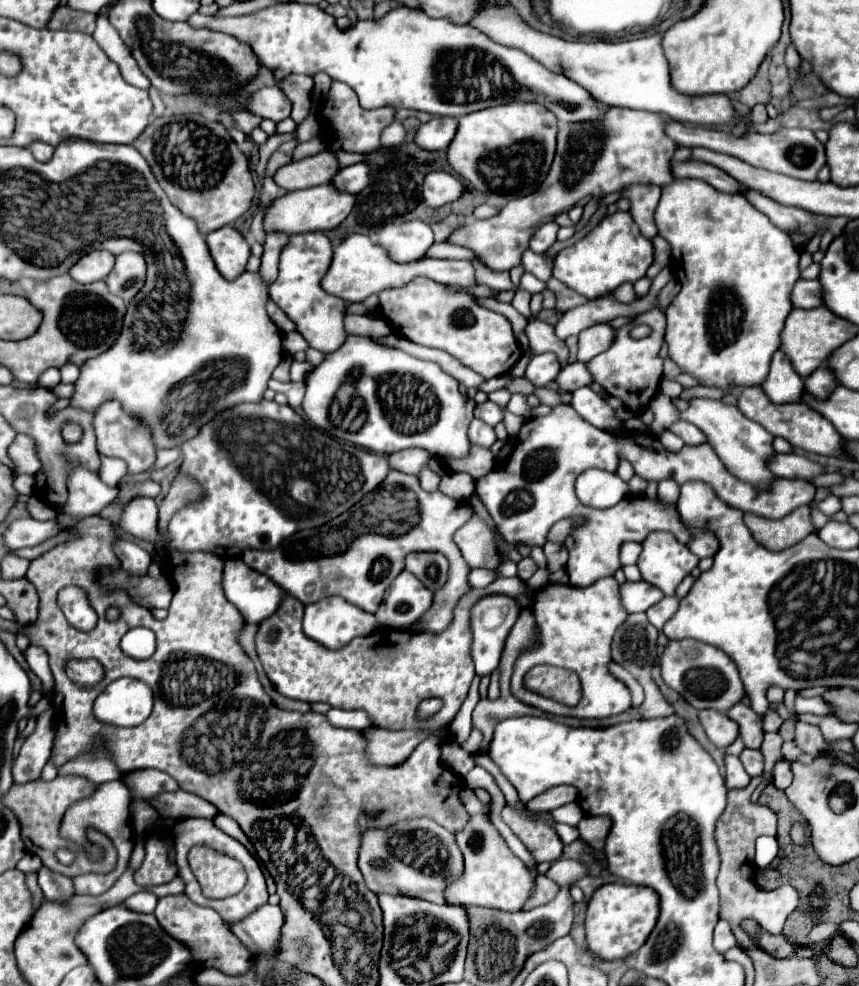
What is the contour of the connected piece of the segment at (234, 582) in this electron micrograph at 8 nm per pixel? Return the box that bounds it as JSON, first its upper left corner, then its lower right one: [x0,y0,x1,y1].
[222,557,282,623]

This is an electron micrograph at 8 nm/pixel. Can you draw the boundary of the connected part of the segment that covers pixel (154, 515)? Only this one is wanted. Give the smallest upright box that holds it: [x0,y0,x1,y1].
[120,497,158,539]

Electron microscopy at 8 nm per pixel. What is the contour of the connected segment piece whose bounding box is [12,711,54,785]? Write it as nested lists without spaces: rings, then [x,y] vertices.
[[[46,711],[36,717],[36,731],[24,741],[18,759],[12,767],[14,783],[30,783],[40,779],[42,767],[46,765],[54,739],[54,725],[52,725],[52,711]]]

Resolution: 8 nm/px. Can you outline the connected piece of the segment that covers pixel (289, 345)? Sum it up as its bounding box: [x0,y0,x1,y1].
[282,331,309,355]

